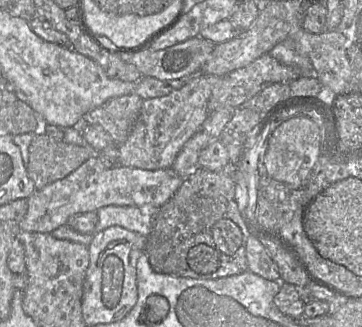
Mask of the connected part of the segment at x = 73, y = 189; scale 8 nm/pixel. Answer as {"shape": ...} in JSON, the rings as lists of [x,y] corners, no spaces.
{"shape":[[[96,154],[67,177],[36,189],[27,198],[27,212],[18,222],[23,232],[51,233],[78,213],[97,211],[105,206],[143,206],[160,208],[178,190],[182,178],[171,168],[143,170],[116,165],[106,168]]]}

